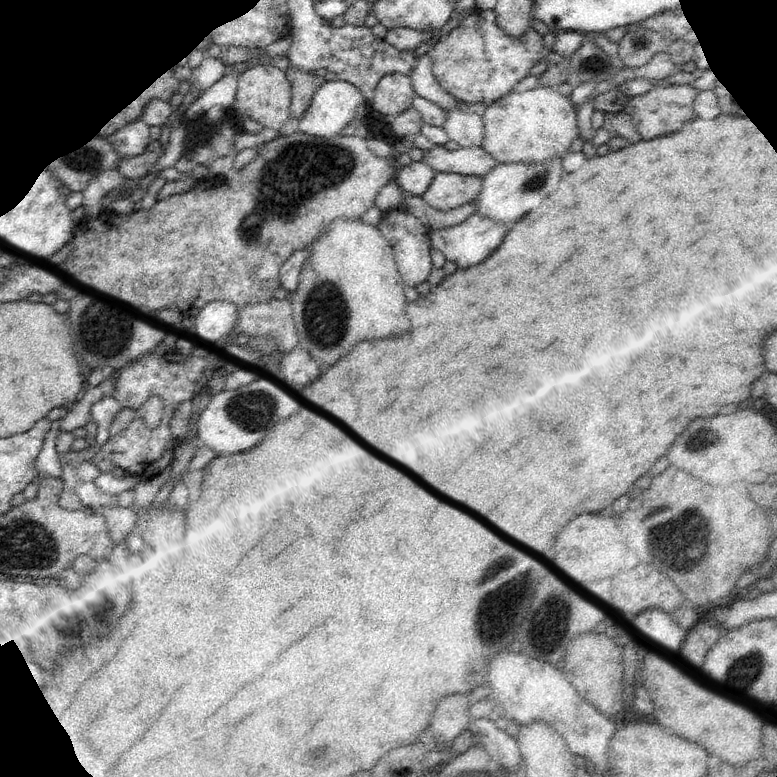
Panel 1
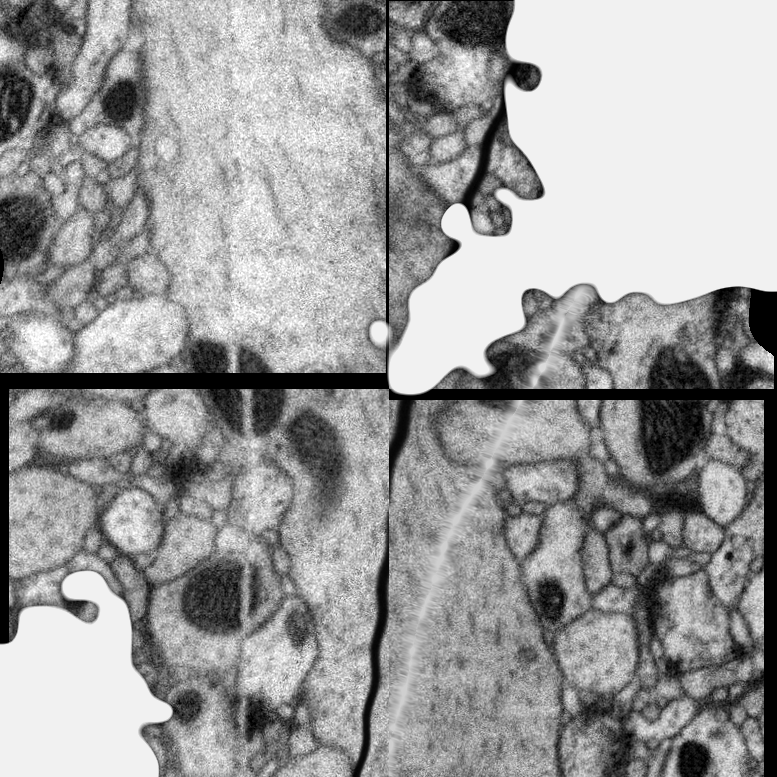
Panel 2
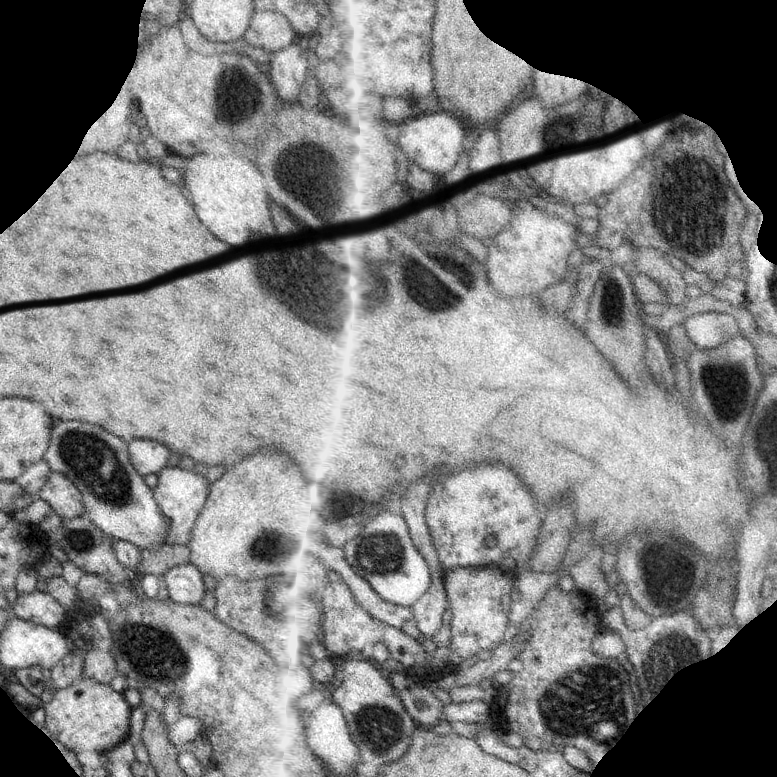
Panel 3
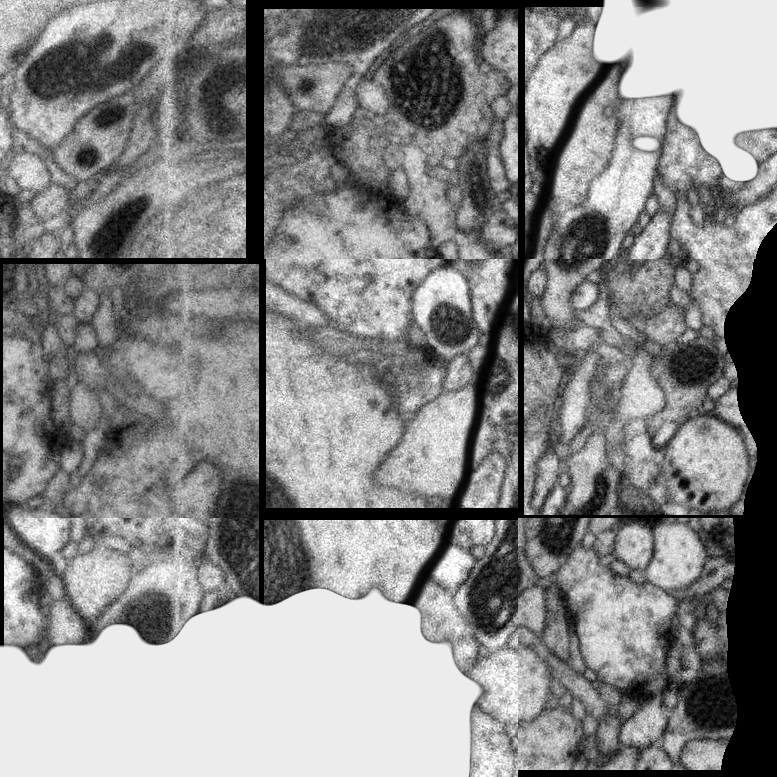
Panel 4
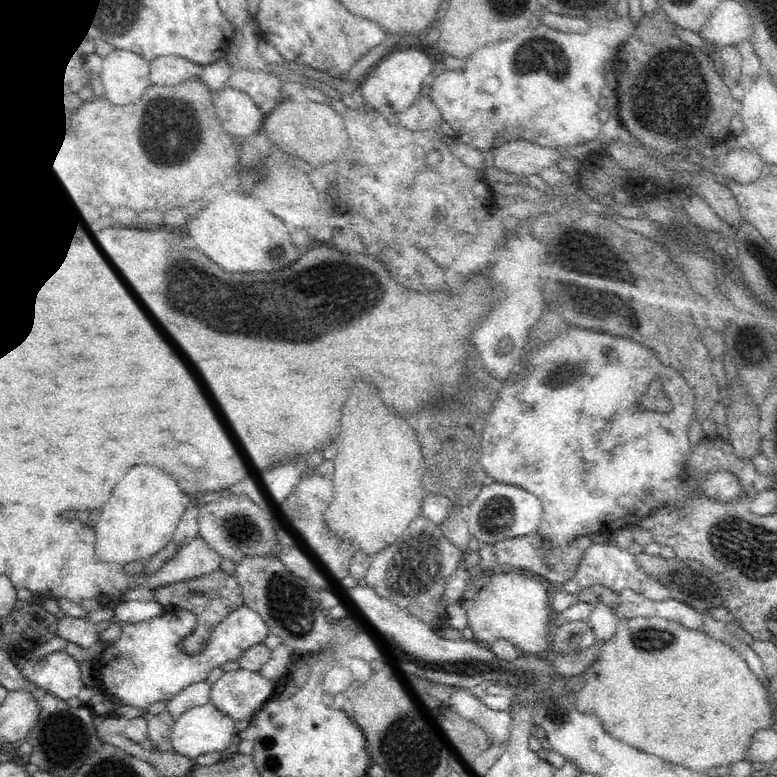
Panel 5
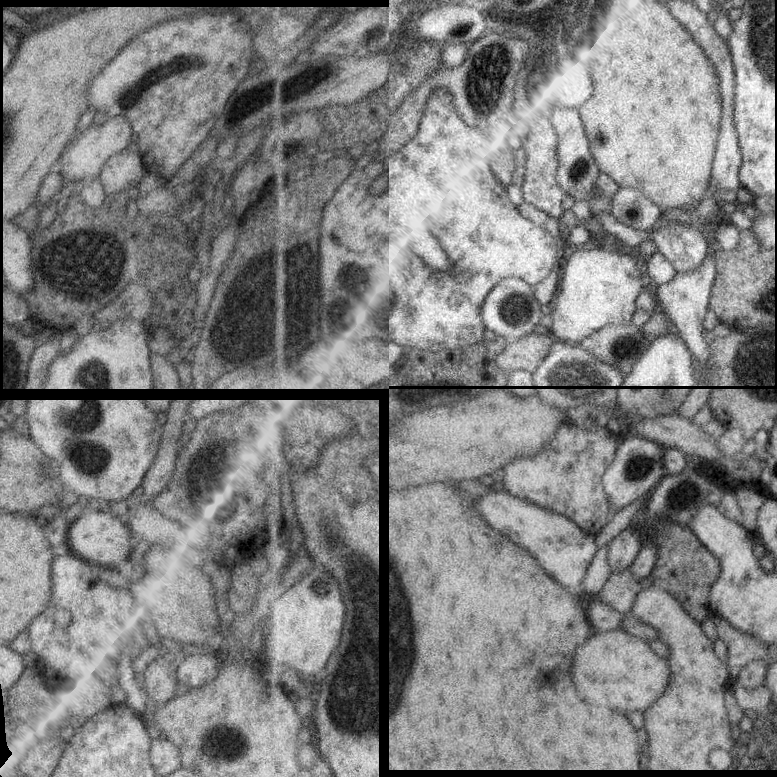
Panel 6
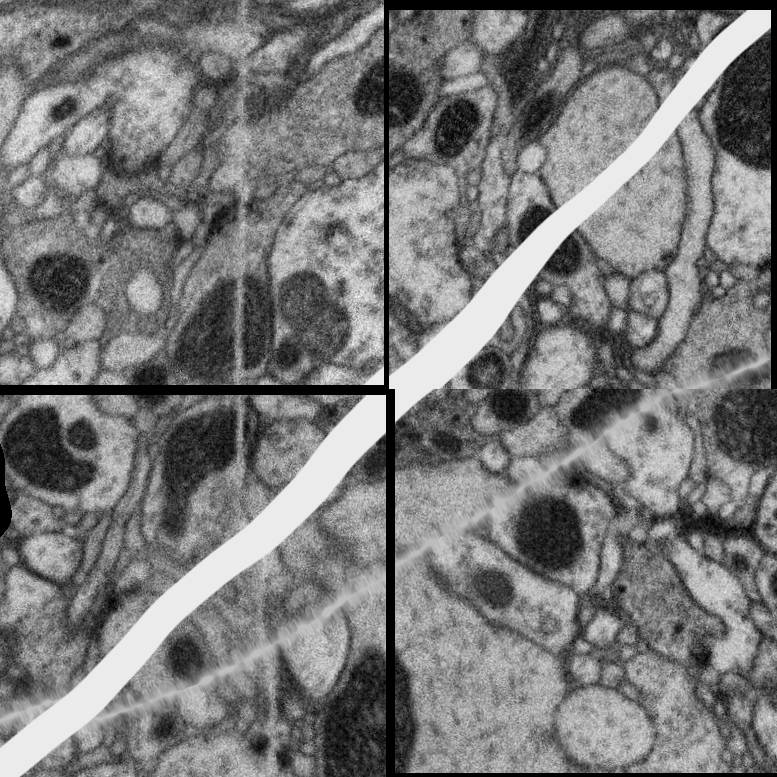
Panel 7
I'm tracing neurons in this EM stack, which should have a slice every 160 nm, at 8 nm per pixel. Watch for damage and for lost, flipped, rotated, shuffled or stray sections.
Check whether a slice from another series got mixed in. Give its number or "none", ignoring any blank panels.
none

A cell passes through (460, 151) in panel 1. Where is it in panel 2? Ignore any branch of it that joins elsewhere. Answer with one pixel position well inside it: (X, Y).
(629, 547)

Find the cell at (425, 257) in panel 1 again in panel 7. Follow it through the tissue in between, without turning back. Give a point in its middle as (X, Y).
(558, 525)

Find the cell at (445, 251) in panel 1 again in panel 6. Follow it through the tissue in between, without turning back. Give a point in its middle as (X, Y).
(556, 541)

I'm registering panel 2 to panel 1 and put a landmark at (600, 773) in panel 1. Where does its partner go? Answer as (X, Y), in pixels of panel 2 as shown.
(21, 394)

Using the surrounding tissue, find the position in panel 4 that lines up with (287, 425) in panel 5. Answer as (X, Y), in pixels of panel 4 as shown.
(390, 560)

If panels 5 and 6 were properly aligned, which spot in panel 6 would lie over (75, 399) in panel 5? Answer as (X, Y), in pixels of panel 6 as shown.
(538, 761)

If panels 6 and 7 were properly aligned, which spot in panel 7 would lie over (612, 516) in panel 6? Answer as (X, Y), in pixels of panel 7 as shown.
(612, 571)

